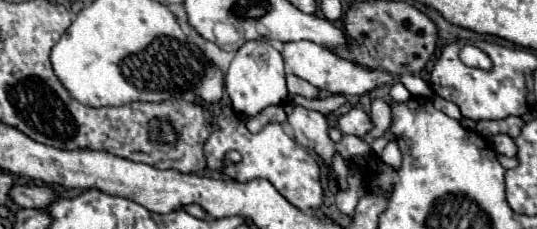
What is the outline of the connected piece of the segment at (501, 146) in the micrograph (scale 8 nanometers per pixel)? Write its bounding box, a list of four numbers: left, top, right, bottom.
[490,135,516,157]

